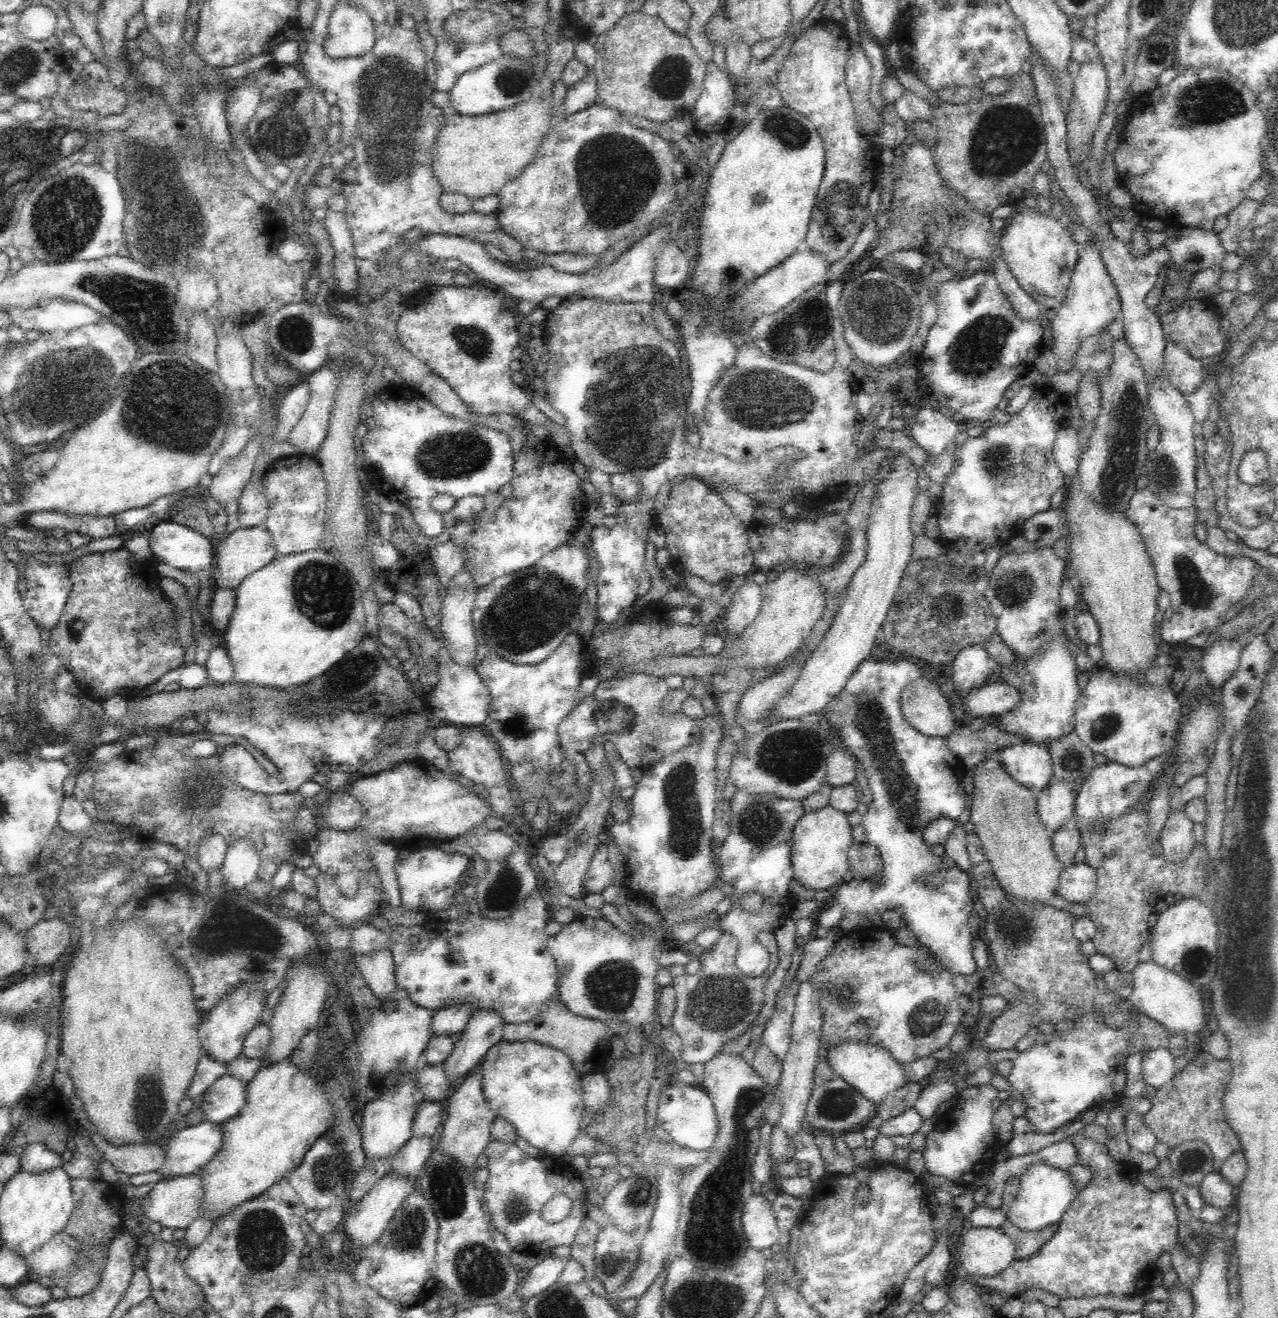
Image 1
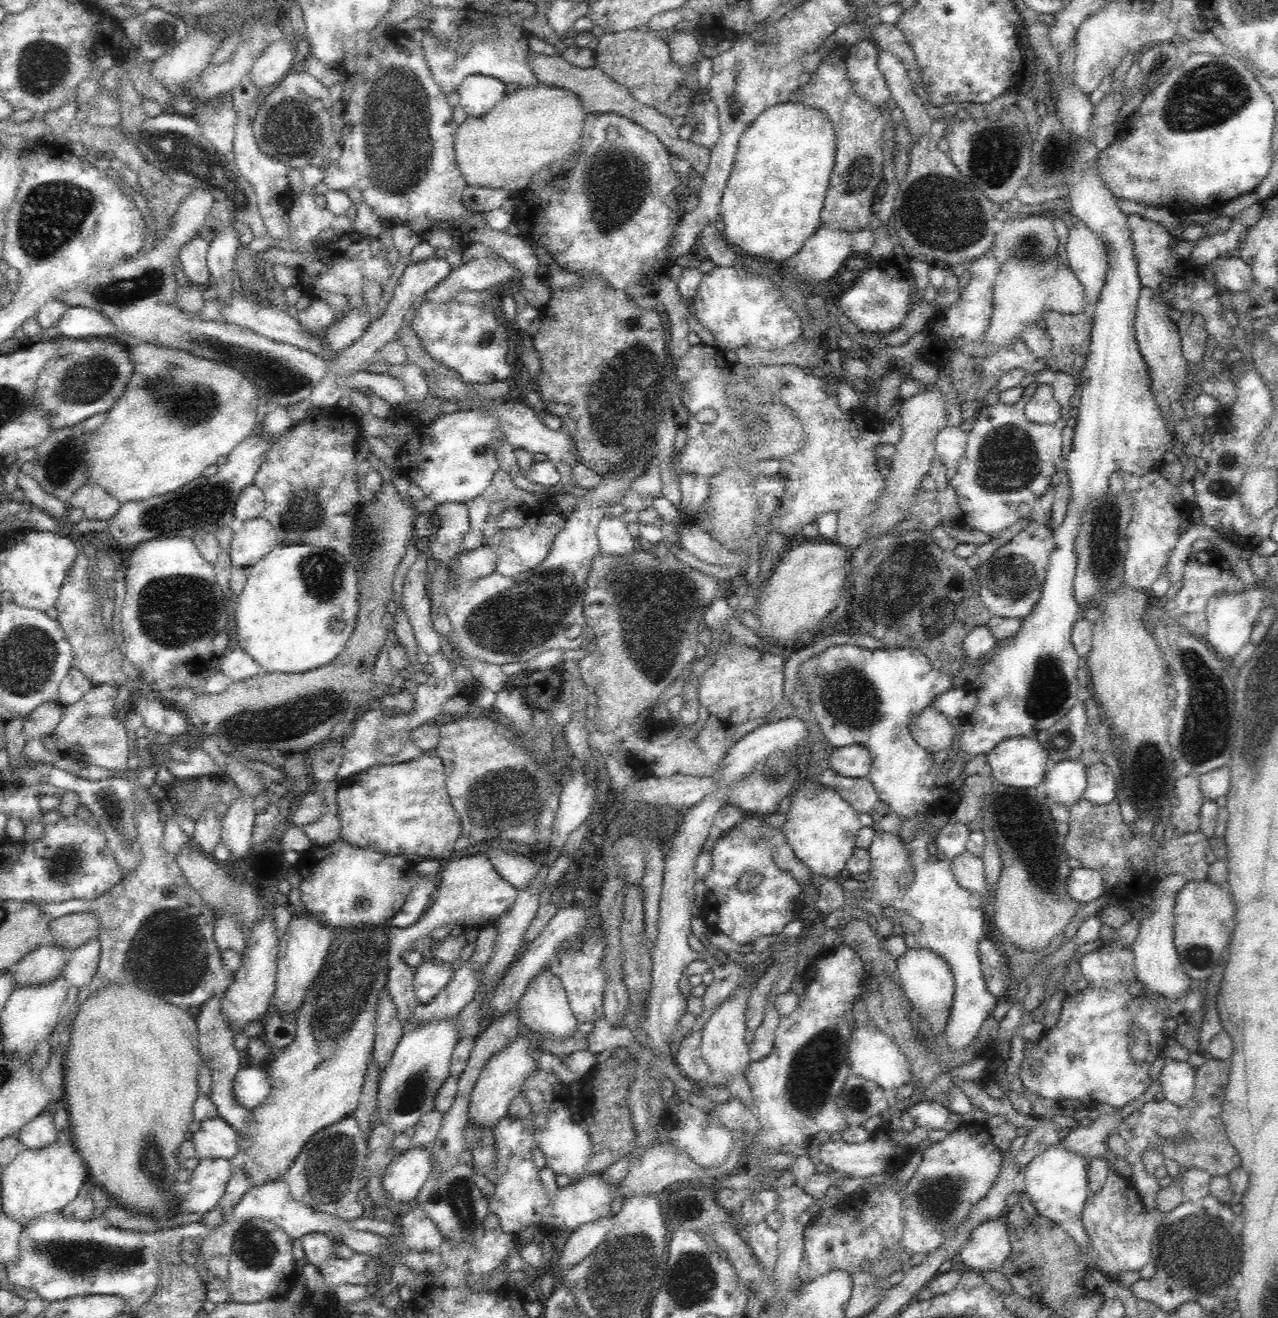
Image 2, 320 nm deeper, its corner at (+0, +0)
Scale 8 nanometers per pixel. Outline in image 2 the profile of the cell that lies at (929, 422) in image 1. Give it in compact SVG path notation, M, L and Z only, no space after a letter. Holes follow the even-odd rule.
M948 426L938 432L935 456L948 468L957 468L967 445L967 432L959 426Z

